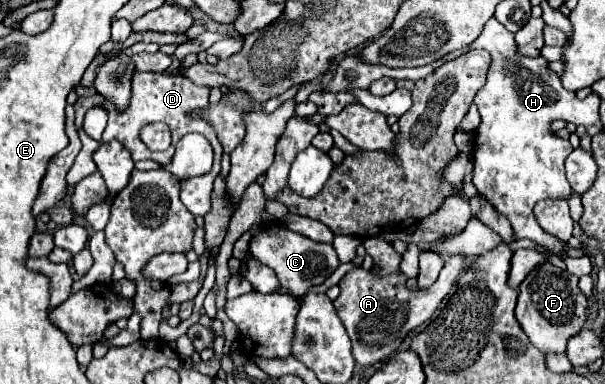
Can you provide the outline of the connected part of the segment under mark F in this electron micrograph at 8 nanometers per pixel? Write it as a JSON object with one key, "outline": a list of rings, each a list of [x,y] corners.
{"outline":[[[546,261],[534,269],[520,285],[516,319],[534,347],[544,353],[566,353],[566,343],[570,337],[586,325],[588,301],[578,289],[578,277],[566,271],[564,261]]]}

